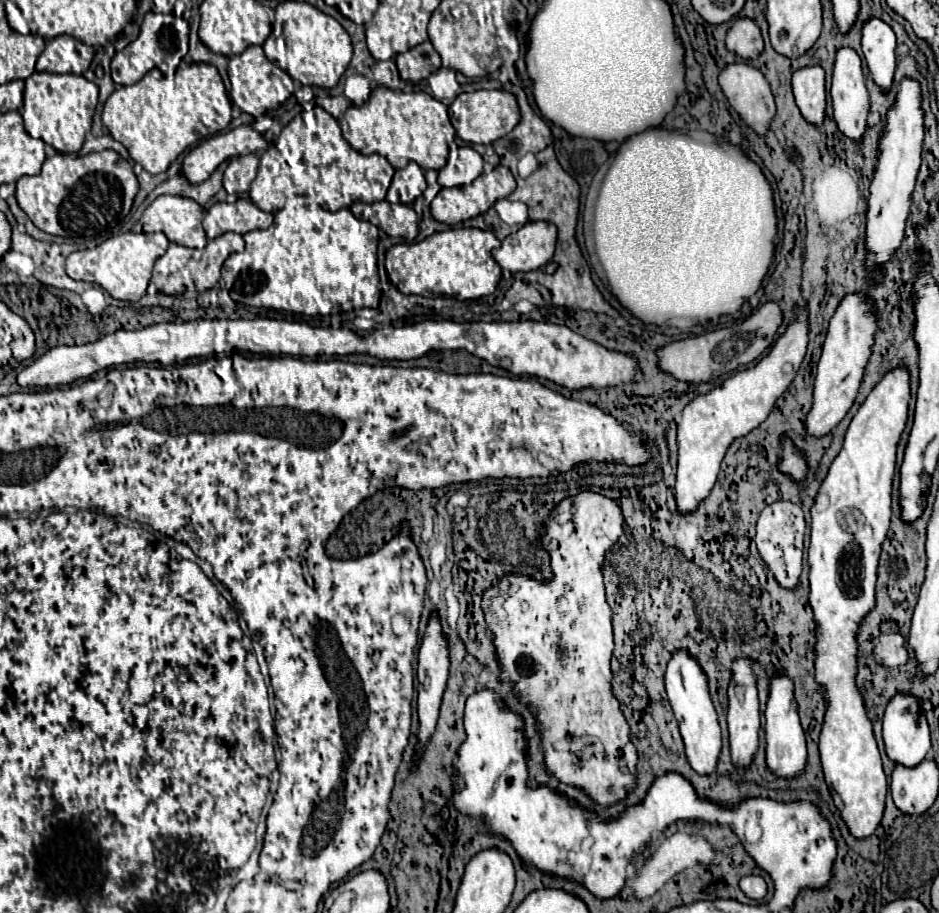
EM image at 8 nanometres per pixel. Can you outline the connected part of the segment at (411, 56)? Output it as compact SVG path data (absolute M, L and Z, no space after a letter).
M429 41L409 49L407 53L397 55L395 59L399 75L403 81L421 81L427 79L433 71L441 67L441 57Z

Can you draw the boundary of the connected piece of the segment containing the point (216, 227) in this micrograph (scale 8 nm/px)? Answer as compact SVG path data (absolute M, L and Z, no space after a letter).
M237 199L235 203L215 203L203 219L203 229L209 239L215 239L227 231L247 233L255 229L267 229L273 223L273 215L261 211L249 199Z

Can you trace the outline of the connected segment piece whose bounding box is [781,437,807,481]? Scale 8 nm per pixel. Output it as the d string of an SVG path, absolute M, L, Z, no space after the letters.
M785 437L783 439L783 461L781 461L781 471L793 475L797 481L803 481L807 475L807 465L803 457L795 451L791 441Z

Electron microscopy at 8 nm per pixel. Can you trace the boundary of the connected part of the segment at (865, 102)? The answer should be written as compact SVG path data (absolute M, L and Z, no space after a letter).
M841 47L835 57L833 67L833 83L831 83L831 99L833 99L833 117L841 129L851 139L861 139L863 131L867 129L867 115L869 115L869 93L865 87L865 77L861 71L861 59L851 47Z

